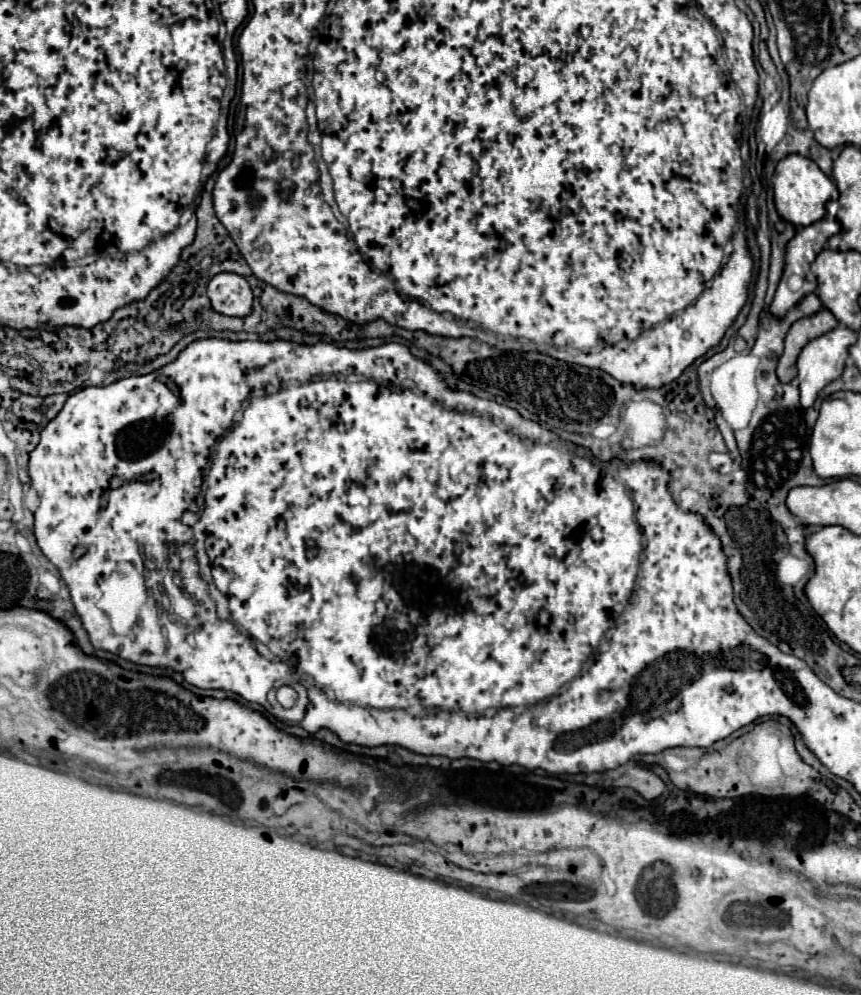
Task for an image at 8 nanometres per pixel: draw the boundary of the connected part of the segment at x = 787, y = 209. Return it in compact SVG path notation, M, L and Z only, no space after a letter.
M789 154L777 164L773 175L773 190L779 216L795 226L809 226L821 220L825 214L825 204L839 198L837 186L821 172L821 168L813 160L801 154Z

